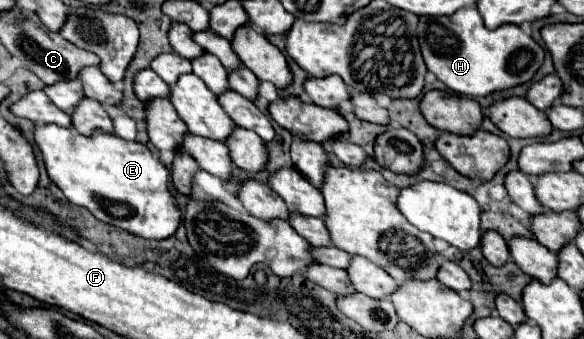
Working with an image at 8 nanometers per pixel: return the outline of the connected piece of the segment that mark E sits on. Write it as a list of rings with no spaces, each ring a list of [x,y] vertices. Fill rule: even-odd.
[[[37,125],[35,141],[43,153],[49,177],[73,205],[85,207],[99,221],[143,239],[175,235],[181,223],[181,209],[169,191],[169,171],[145,145],[101,131],[85,137],[73,127],[65,129],[59,125]]]

